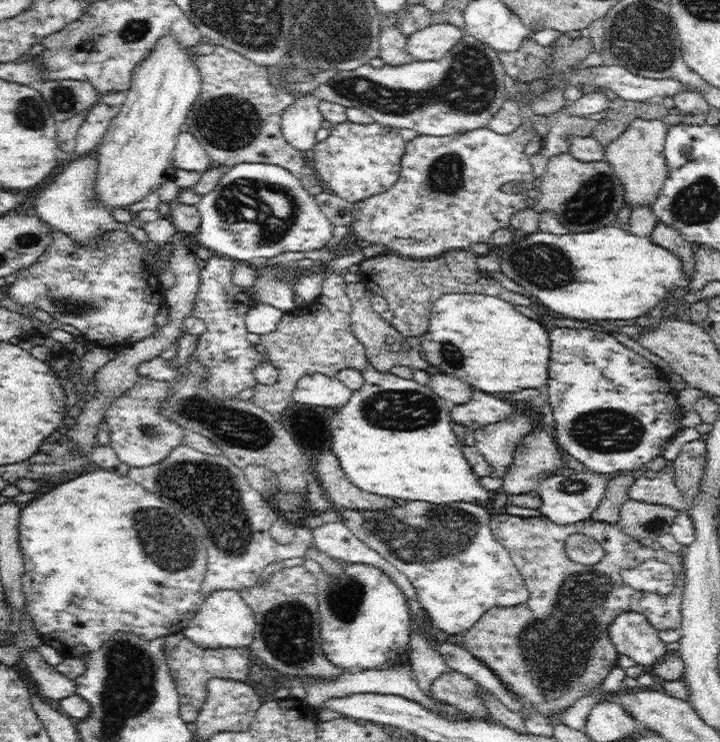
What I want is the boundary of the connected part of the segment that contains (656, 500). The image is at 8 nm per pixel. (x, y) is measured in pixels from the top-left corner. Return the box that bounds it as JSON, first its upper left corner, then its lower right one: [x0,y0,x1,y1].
[629,468,687,511]

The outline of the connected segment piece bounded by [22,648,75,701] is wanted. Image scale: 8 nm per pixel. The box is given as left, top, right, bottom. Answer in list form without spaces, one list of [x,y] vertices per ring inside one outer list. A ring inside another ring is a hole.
[[[36,648],[27,649],[22,653],[22,660],[26,664],[28,672],[34,678],[42,696],[48,696],[53,701],[73,695],[75,693],[75,681],[60,674],[60,671],[46,663]]]

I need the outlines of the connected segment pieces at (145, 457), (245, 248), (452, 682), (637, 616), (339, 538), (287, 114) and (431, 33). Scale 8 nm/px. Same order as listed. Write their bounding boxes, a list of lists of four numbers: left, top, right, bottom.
[[105,377,184,467],[196,162,332,264],[431,669,492,720],[608,612,668,667],[312,520,413,595],[280,94,325,153],[407,24,465,61]]

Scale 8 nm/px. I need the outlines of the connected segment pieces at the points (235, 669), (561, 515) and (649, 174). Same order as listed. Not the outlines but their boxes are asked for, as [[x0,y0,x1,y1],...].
[[166,638,252,722],[537,468,608,525],[605,118,670,209]]

